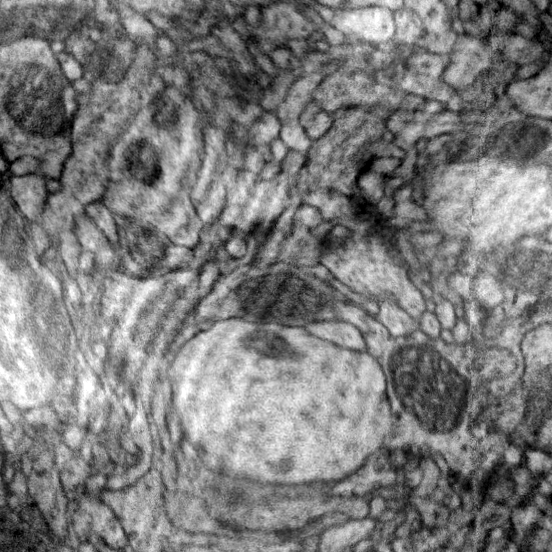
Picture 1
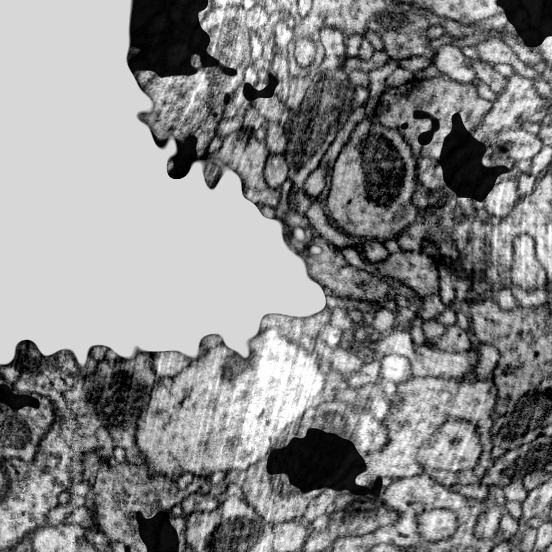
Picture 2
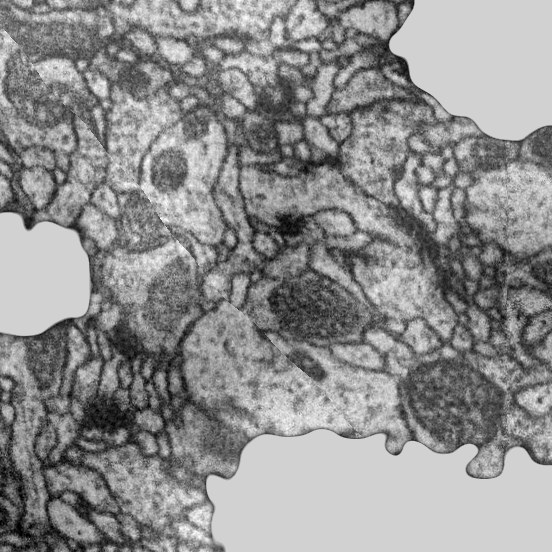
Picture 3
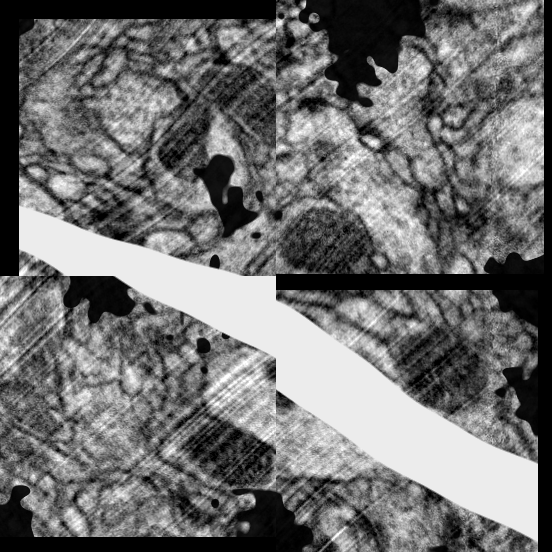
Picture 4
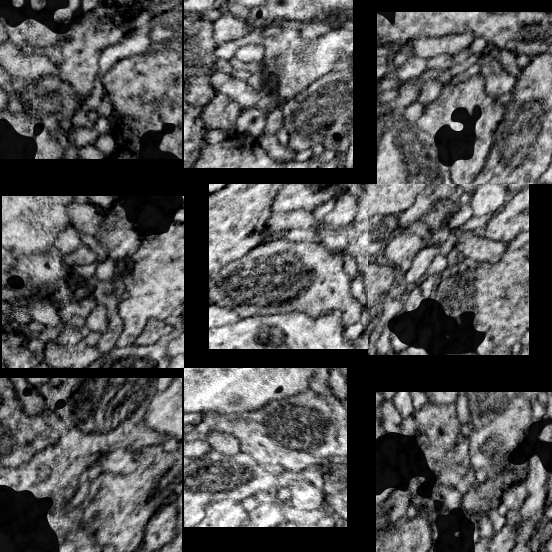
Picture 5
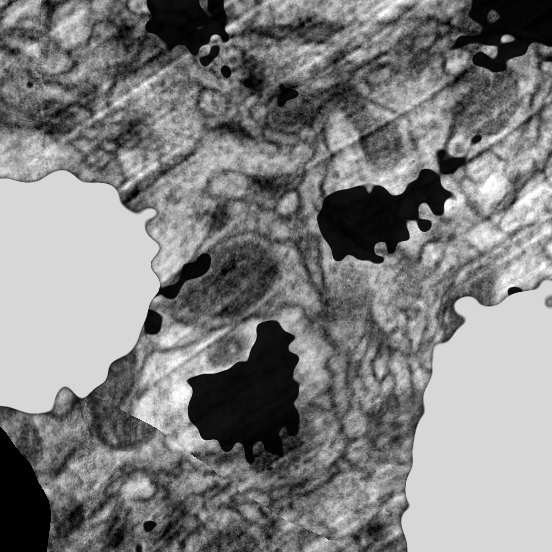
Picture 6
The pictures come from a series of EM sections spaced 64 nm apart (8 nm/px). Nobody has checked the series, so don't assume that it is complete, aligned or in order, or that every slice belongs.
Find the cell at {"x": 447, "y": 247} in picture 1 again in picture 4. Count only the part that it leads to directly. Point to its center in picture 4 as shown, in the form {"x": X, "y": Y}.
{"x": 482, "y": 164}

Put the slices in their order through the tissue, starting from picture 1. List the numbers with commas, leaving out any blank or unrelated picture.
1, 3, 6, 5, 4, 2

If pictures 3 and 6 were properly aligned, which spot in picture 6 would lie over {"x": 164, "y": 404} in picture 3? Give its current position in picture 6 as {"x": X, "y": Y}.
{"x": 345, "y": 411}

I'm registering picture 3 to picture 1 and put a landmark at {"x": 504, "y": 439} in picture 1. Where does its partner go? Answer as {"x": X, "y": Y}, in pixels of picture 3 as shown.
{"x": 541, "y": 457}

